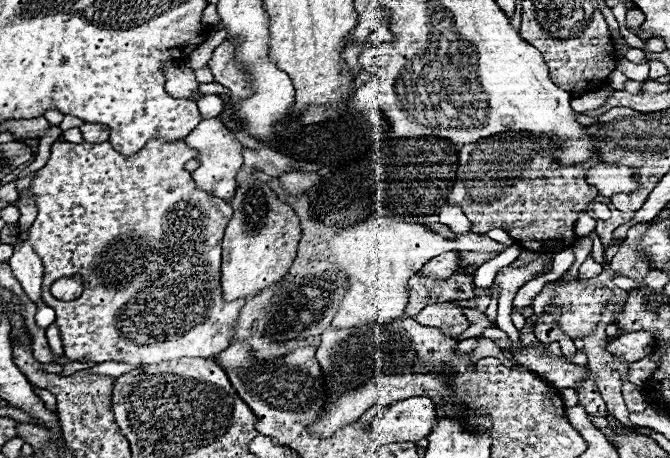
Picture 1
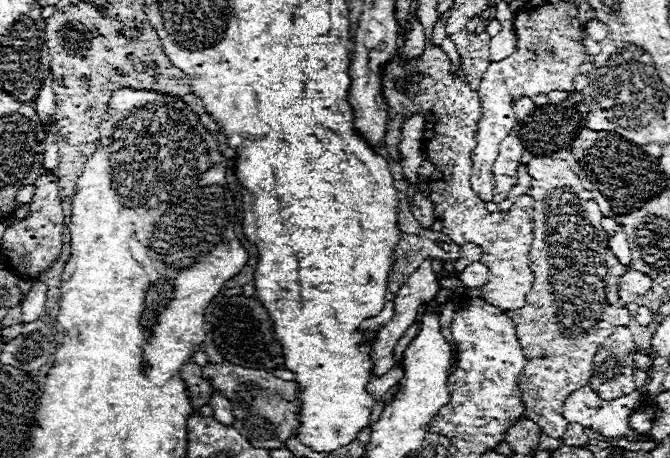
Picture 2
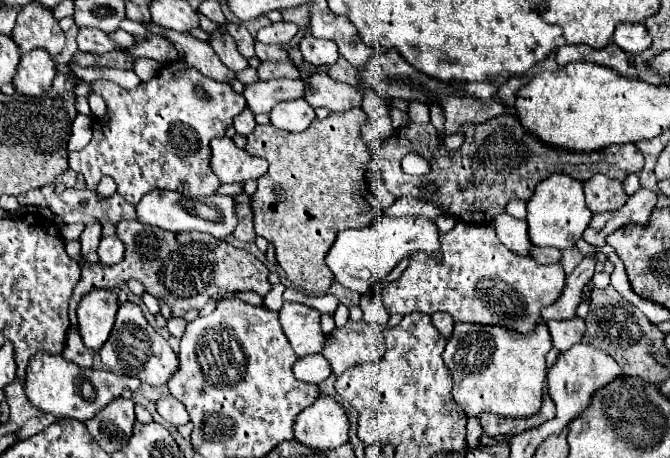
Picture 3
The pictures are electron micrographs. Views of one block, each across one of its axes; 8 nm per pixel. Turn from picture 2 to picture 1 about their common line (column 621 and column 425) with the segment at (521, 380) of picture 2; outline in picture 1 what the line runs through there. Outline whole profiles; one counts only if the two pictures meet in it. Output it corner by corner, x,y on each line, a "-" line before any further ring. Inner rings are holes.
448,252
448,254
440,254
434,256
432,260
428,260
422,268
420,268
420,276
428,276
434,280
446,280
452,274
456,274
460,270
460,256
458,252
-
444,302
444,304
426,304
422,312
416,316
416,322
424,326
440,328
446,336
456,338
468,328
468,318
464,316
464,308

